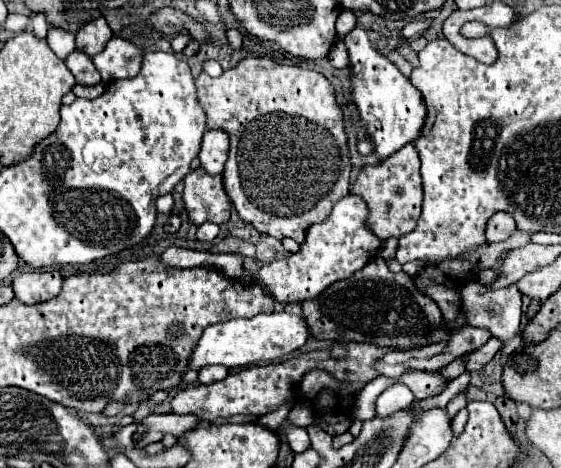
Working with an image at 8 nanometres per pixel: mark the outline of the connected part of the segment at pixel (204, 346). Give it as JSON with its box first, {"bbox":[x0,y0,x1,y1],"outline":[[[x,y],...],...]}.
{"bbox":[190,312,310,370],"outline":[[[270,312],[270,314],[258,314],[254,318],[236,318],[224,324],[214,324],[204,330],[198,346],[194,348],[194,354],[190,358],[190,366],[200,370],[208,364],[222,364],[228,368],[248,366],[260,360],[276,360],[286,354],[292,354],[294,350],[302,348],[306,340],[310,338],[310,328],[306,326],[306,318],[302,318],[300,312]]]}

